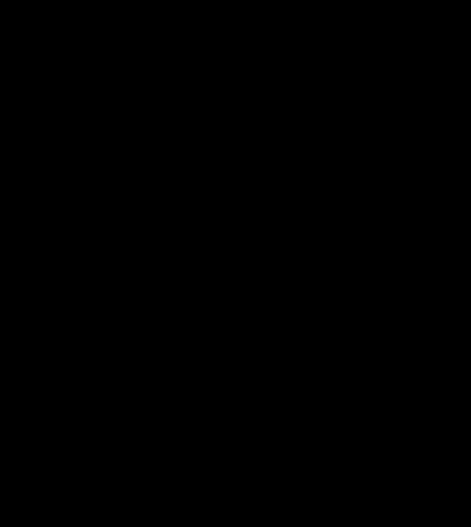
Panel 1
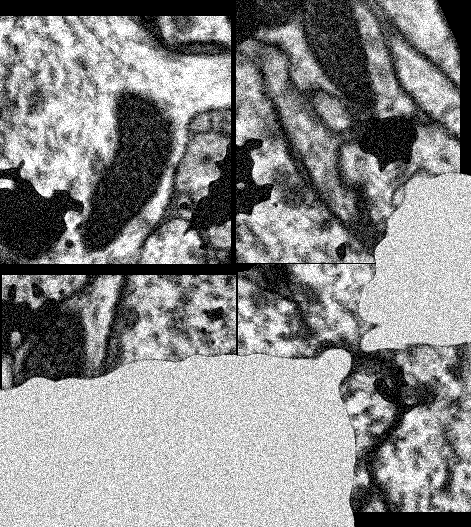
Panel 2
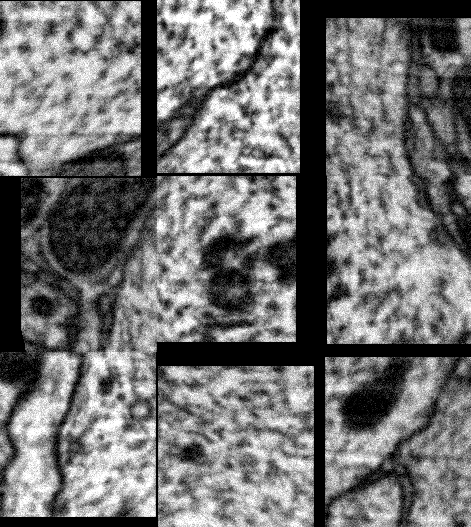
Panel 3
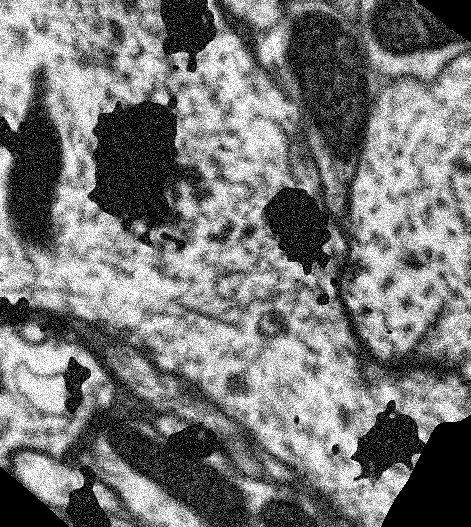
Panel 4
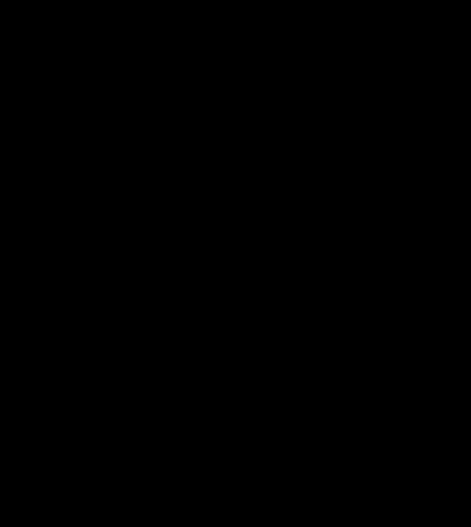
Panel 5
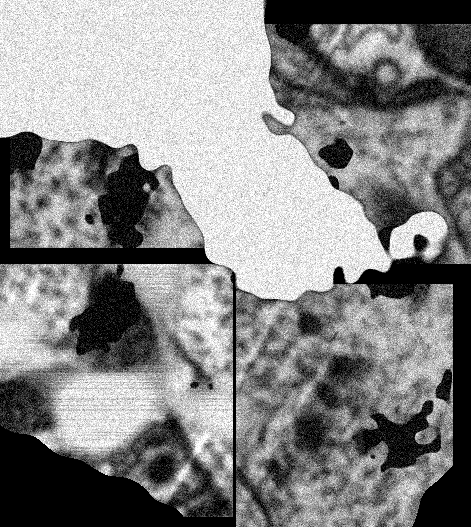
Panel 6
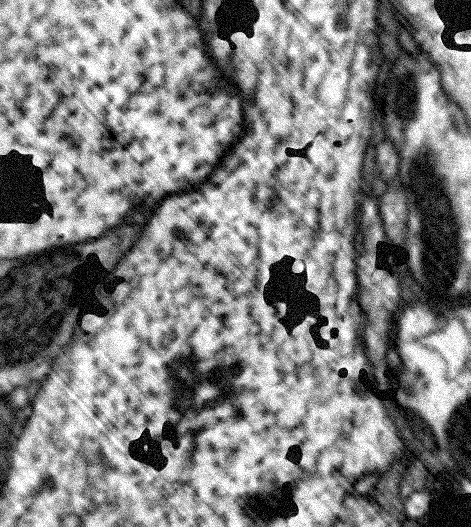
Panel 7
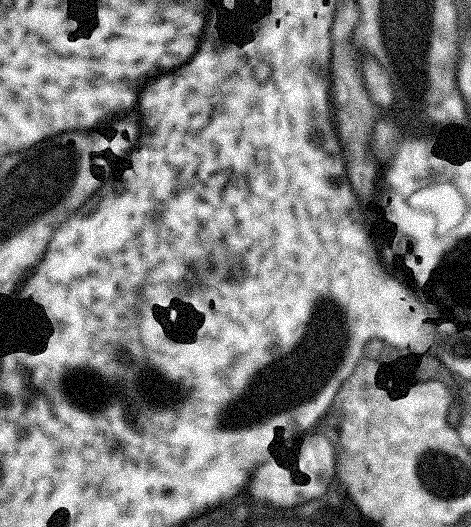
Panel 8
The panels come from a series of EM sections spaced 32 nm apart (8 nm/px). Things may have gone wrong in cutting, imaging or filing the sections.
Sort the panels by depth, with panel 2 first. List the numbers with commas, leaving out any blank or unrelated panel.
2, 8, 6, 4, 3, 7

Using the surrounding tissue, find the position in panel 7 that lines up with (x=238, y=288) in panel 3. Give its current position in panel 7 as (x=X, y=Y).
(x=189, y=400)

